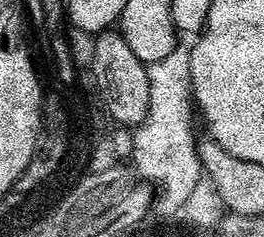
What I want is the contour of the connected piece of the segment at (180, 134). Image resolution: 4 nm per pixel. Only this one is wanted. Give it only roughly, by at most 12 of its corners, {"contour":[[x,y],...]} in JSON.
{"contour":[[191,54],[147,66],[149,109],[132,132],[138,173],[173,217],[202,181]]}

